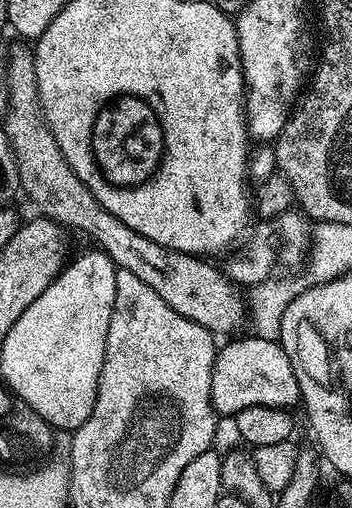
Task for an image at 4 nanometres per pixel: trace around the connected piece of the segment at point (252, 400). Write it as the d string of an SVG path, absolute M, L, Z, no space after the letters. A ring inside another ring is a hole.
M249 334L245 340L235 340L239 338L230 339L227 345L220 347L215 353L215 373L213 374L213 386L211 387L211 402L215 405L216 413L220 417L227 416L233 418L241 410L245 410L249 406L269 406L270 408L286 408L288 410L294 409L294 404L300 403L301 397L299 395L299 383L297 382L297 374L293 374L293 362L289 362L289 354L285 354L283 345L278 340L266 340L260 336Z

